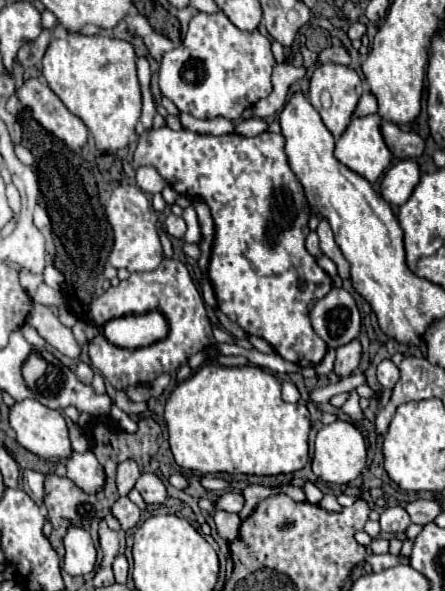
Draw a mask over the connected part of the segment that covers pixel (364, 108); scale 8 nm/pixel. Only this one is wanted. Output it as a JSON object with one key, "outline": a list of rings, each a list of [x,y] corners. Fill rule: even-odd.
{"outline":[[[364,91],[364,95],[360,97],[360,101],[358,101],[358,107],[356,107],[356,111],[354,111],[354,119],[360,119],[360,117],[364,117],[364,115],[374,115],[378,111],[378,105],[376,105],[376,99],[374,99],[374,95],[370,93],[370,91]]]}

